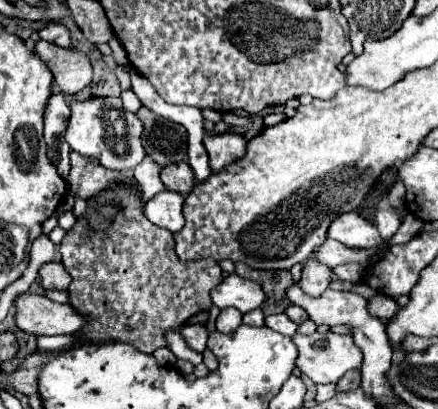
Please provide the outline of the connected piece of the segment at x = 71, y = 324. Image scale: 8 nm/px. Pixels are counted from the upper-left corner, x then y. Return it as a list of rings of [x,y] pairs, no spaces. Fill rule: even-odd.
[[[22,293],[16,299],[16,325],[32,335],[64,335],[76,333],[88,319],[74,311],[72,305],[60,305],[46,295]]]

